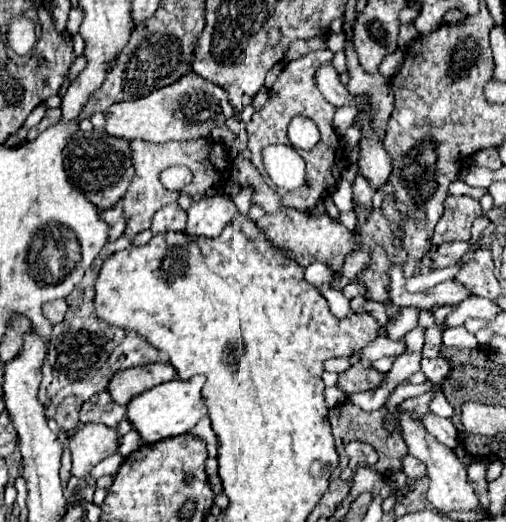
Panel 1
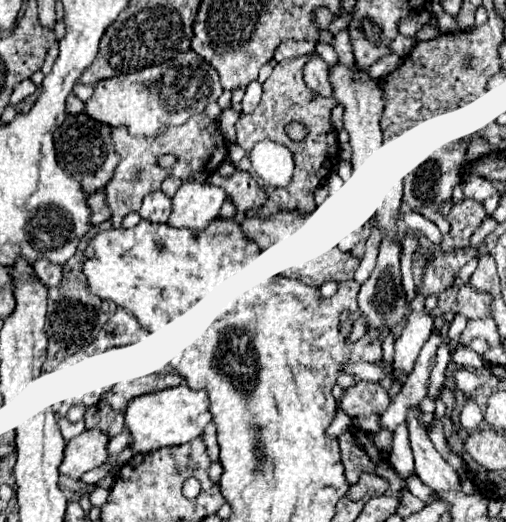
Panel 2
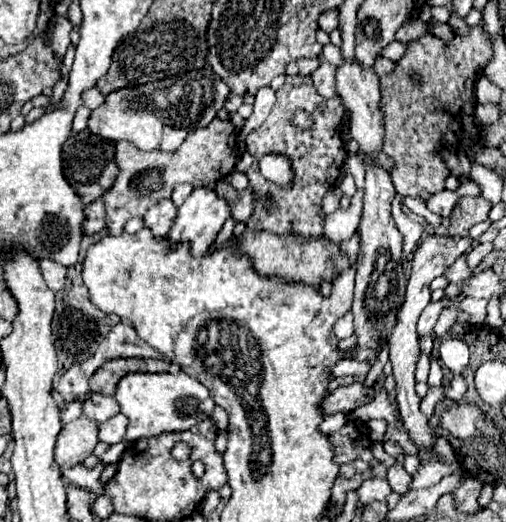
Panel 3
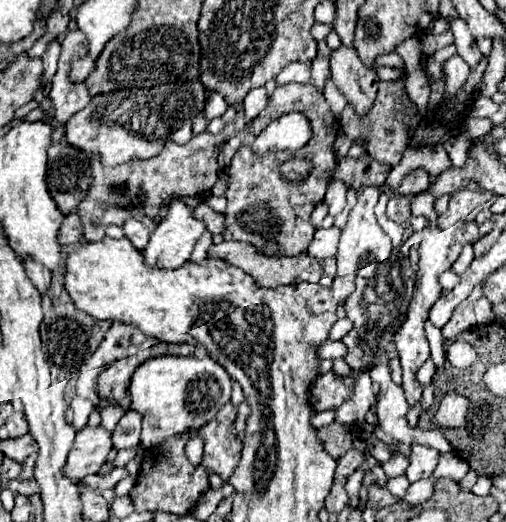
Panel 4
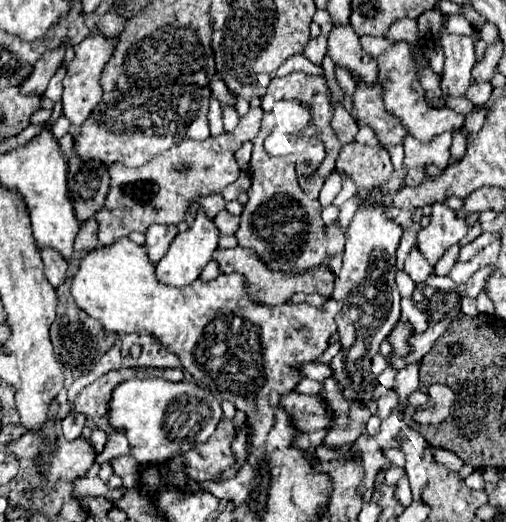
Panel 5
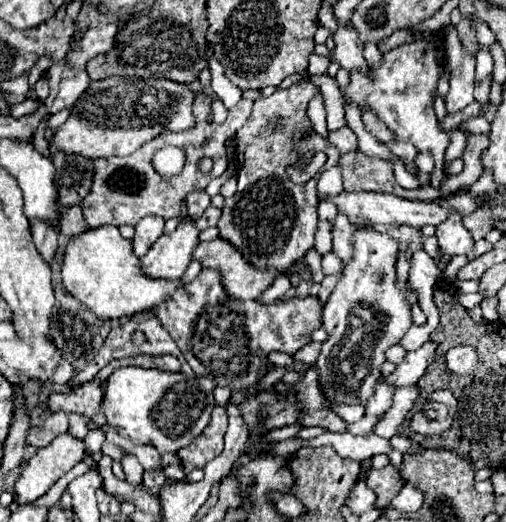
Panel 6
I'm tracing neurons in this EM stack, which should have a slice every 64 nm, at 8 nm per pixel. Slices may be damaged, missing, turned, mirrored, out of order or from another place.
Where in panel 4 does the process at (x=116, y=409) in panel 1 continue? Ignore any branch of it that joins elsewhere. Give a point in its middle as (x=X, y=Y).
(x=110, y=416)

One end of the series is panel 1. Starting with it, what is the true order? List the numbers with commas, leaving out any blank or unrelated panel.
1, 2, 3, 4, 5, 6

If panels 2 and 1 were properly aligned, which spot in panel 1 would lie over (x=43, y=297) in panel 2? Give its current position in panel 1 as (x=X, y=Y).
(x=46, y=332)

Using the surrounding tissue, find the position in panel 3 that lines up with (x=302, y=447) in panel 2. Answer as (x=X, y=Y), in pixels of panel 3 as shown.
(x=300, y=434)

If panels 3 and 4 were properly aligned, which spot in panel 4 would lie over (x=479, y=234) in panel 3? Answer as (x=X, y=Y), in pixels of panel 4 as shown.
(x=483, y=222)

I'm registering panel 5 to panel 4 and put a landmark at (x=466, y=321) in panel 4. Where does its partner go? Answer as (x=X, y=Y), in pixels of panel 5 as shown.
(x=454, y=318)

